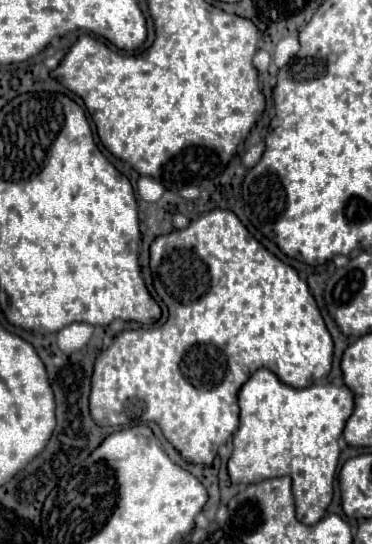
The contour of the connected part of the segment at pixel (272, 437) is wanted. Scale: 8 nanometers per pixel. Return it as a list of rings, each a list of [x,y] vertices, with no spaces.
[[[268,368],[256,370],[250,380],[242,386],[238,394],[240,404],[240,428],[234,434],[234,450],[228,460],[228,474],[234,484],[238,482],[260,482],[270,476],[292,476],[294,498],[296,498],[296,516],[302,524],[316,524],[332,502],[334,496],[334,476],[340,458],[340,438],[346,420],[354,410],[354,394],[348,386],[310,386],[310,388],[292,388],[278,380]]]

